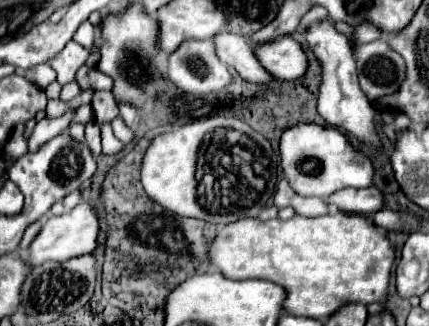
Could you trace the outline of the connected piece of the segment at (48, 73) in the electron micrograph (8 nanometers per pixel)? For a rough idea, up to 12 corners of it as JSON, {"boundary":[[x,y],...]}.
{"boundary":[[41,64],[21,72],[30,82],[46,88],[56,72]]}

